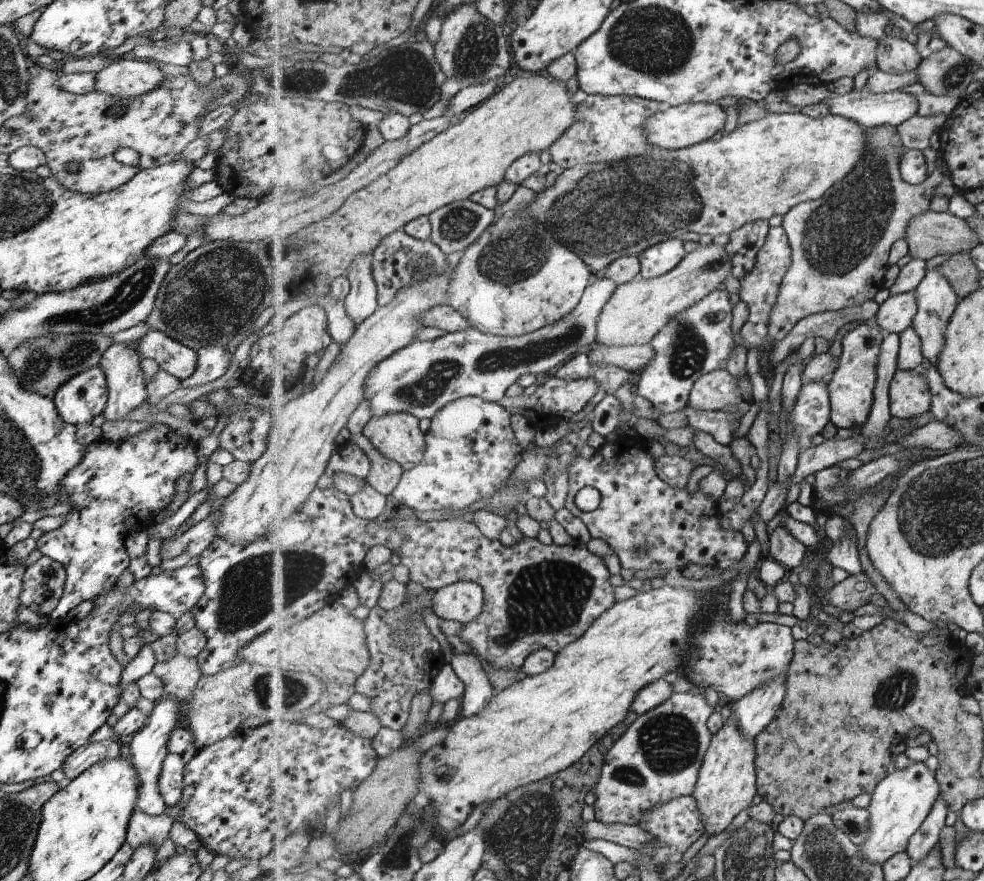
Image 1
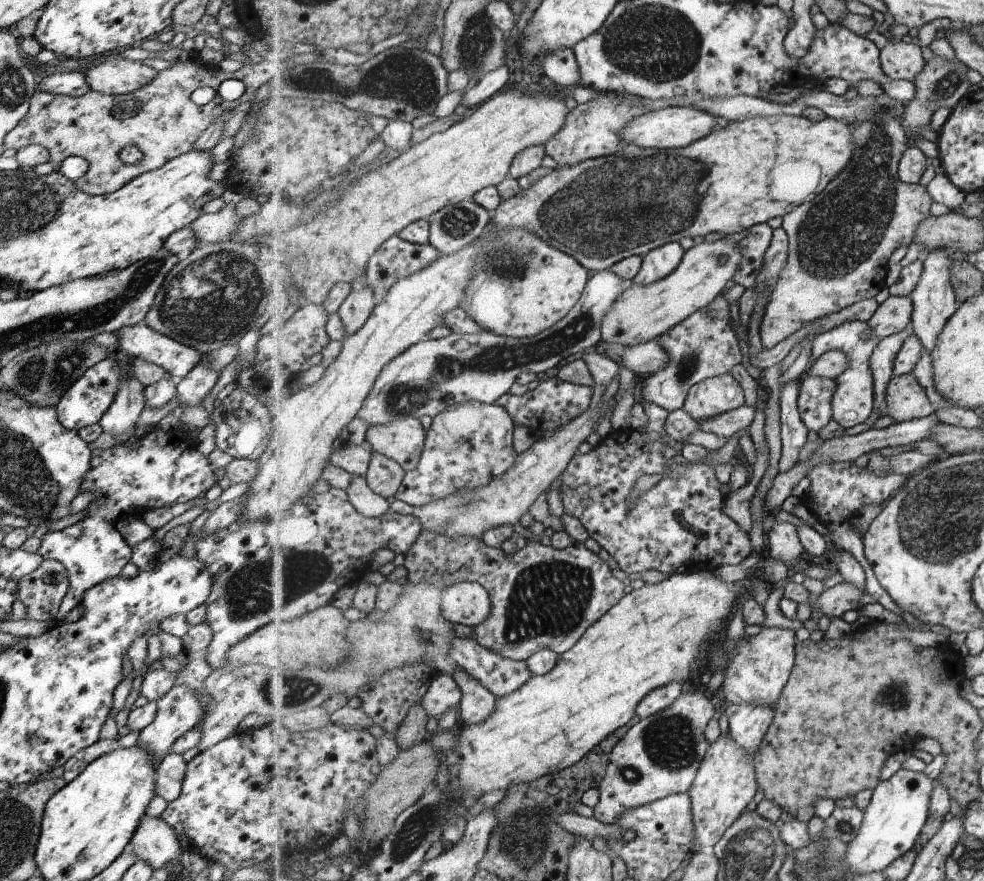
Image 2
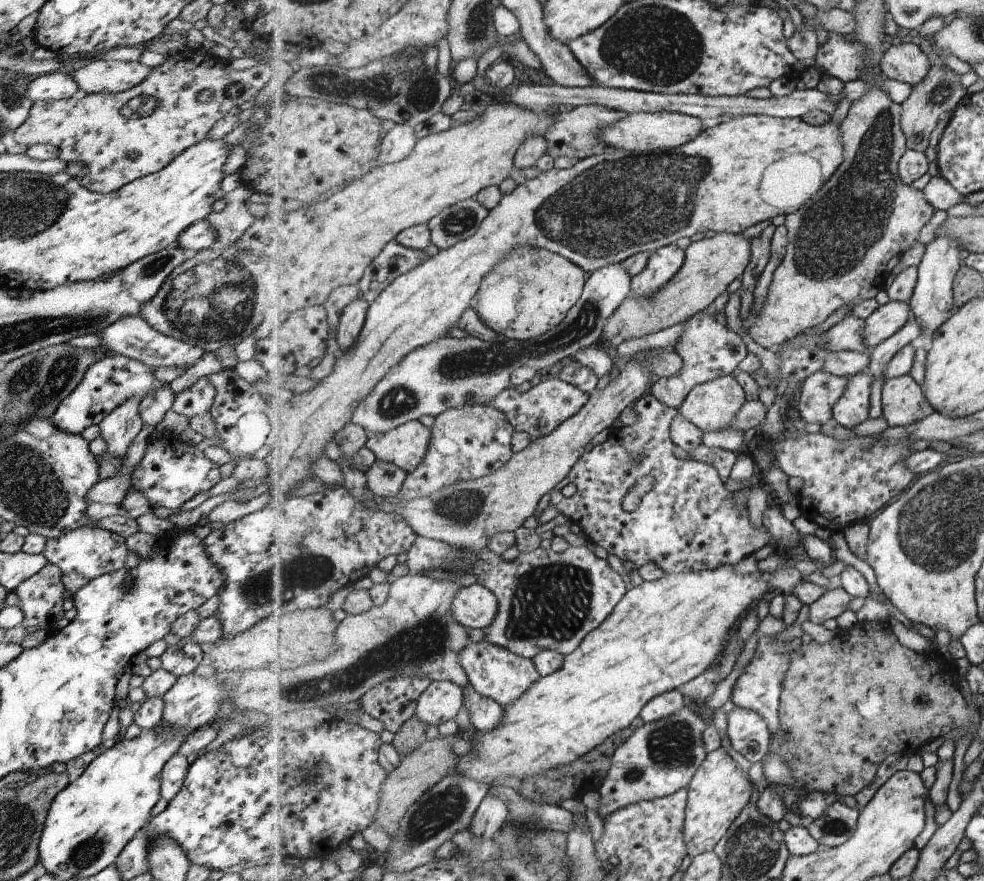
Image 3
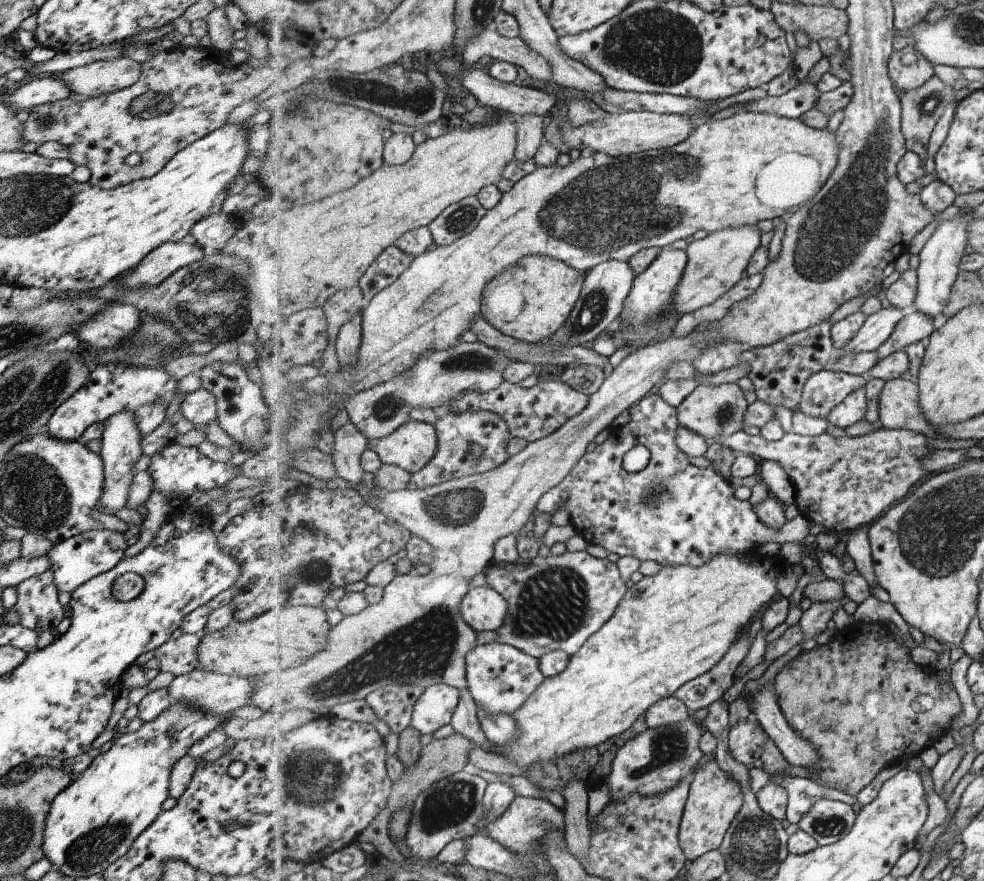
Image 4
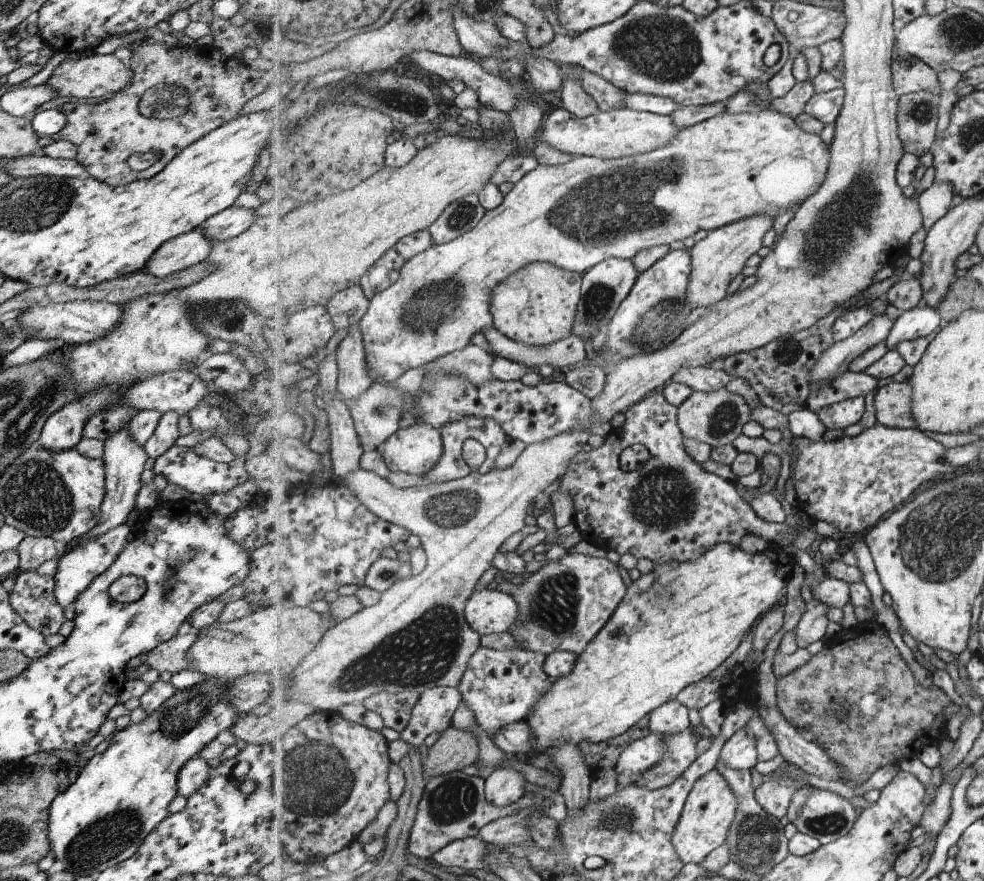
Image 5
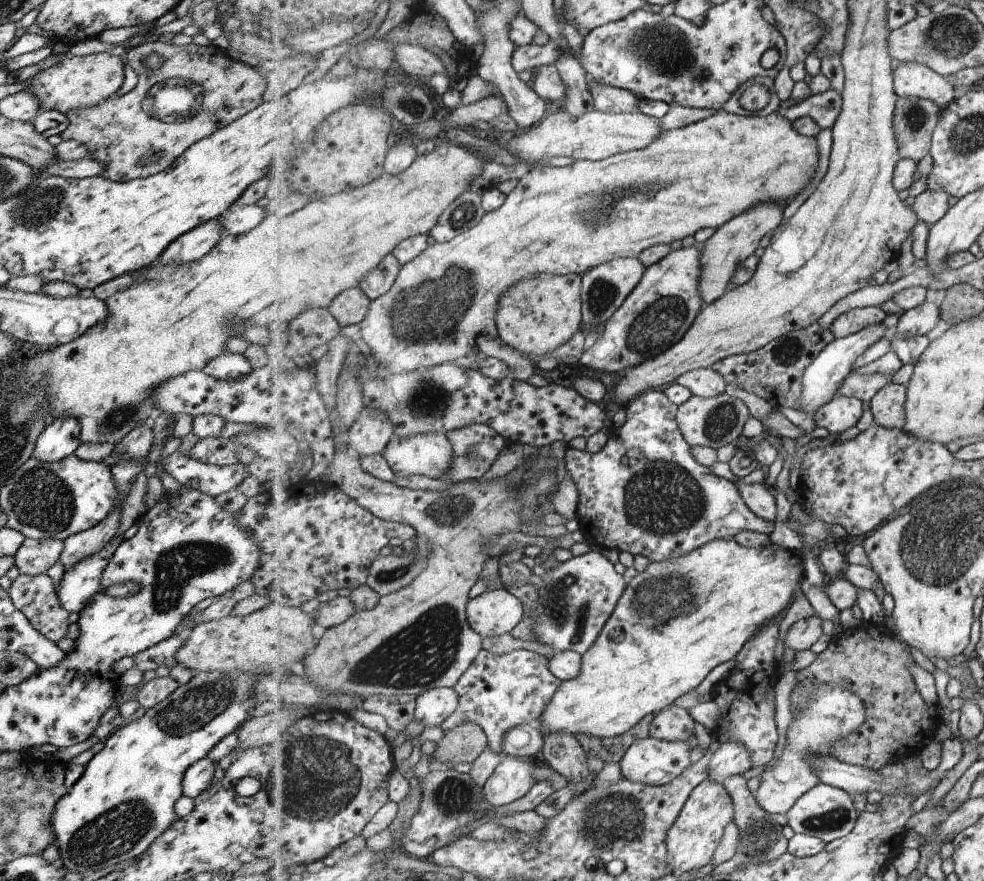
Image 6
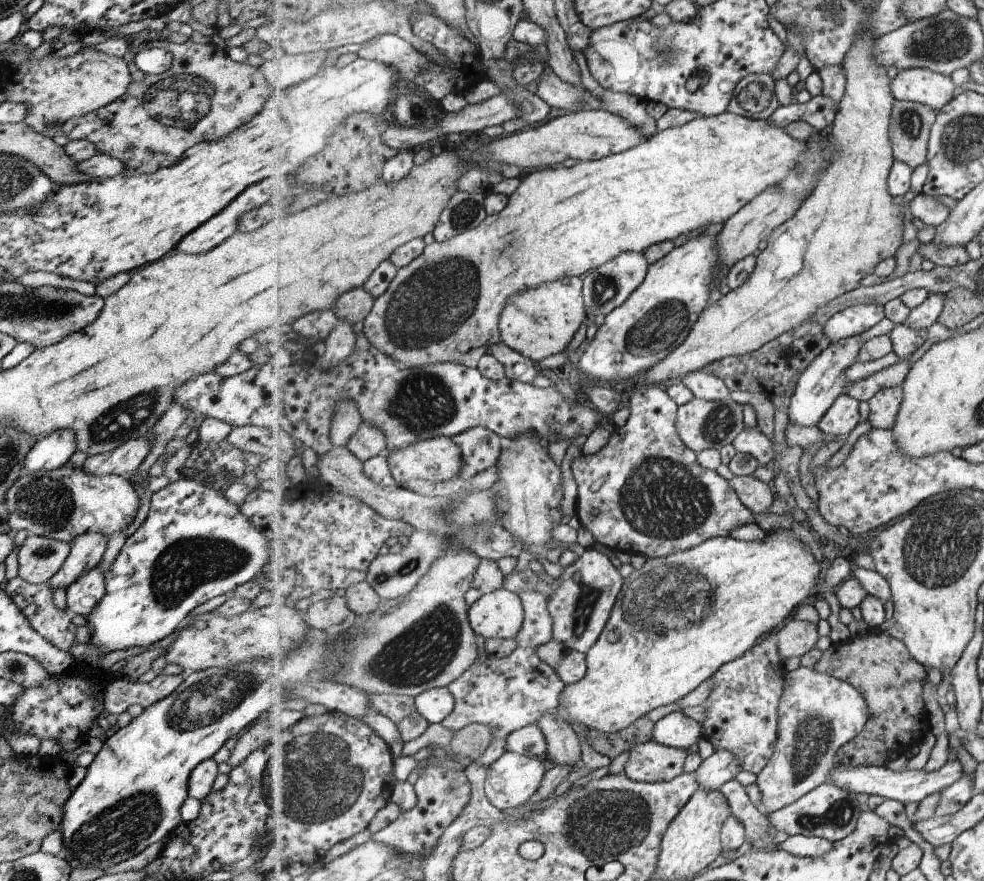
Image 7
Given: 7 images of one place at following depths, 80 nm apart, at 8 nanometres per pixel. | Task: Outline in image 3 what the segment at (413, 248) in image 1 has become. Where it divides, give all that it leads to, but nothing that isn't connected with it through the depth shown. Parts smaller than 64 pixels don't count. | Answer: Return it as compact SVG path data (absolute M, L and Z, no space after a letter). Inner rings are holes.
M397 240L389 242L383 252L373 260L364 278L359 282L365 300L370 304L373 303L393 282L397 281L397 278L429 260L433 251L432 248L413 250L399 244Z

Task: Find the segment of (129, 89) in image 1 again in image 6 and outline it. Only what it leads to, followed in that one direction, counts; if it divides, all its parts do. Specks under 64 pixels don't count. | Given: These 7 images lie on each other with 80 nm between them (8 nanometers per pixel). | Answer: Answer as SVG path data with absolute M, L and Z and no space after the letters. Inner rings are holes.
M94 53L84 56L67 55L63 60L49 66L27 78L21 83L25 84L25 92L33 94L33 98L37 98L37 106L39 113L45 110L57 110L61 114L66 115L71 110L83 110L89 106L97 106L101 102L107 100L110 96L116 94L121 88L124 79L124 60L122 57L117 57L107 53Z

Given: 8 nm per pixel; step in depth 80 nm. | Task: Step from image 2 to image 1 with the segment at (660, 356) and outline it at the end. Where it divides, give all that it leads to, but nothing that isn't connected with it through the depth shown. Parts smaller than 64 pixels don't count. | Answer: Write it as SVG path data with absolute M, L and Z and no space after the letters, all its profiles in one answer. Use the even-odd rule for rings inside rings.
M651 344L625 347L601 345L588 356L593 367L617 366L632 373L635 370L645 370L649 366L649 362L655 358L655 348Z

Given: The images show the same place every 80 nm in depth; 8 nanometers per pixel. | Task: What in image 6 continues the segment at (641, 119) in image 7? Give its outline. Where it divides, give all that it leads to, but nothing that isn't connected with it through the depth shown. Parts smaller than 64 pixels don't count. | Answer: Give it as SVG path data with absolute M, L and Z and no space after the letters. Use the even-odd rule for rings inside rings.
M593 81L590 90L595 98L596 109L607 113L641 112L639 99L630 91Z

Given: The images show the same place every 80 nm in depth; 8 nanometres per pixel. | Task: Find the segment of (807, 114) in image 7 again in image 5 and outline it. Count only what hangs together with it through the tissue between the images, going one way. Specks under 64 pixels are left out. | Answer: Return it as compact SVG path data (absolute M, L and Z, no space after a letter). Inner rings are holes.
M844 86L835 88L830 92L817 93L809 100L803 113L807 112L807 114L819 118L825 125L829 122L836 123L845 103L845 96Z

